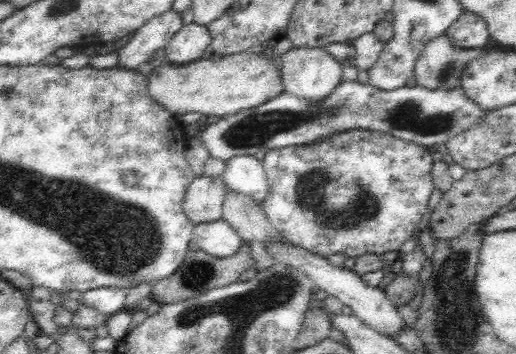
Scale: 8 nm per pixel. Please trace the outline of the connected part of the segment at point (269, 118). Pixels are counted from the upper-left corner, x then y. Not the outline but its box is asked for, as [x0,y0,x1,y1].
[200,81,488,162]

